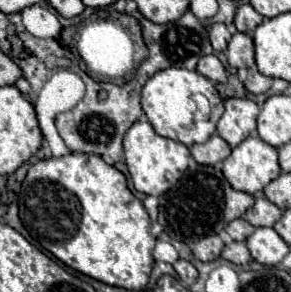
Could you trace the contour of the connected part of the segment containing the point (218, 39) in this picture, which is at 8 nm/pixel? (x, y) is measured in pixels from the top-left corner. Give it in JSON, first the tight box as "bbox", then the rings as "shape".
{"bbox":[210,23,230,51],"shape":[[[214,23],[210,27],[210,43],[214,51],[226,51],[226,45],[230,41],[230,31],[226,29],[224,23]]]}

